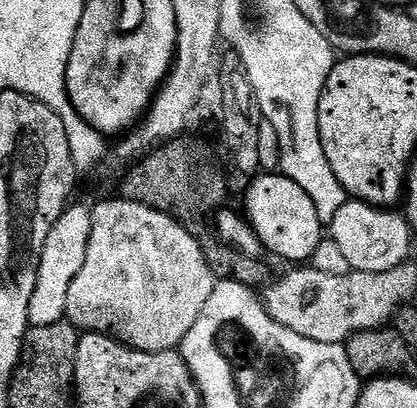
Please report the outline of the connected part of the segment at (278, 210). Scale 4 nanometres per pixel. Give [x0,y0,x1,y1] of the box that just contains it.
[243,171,323,263]

